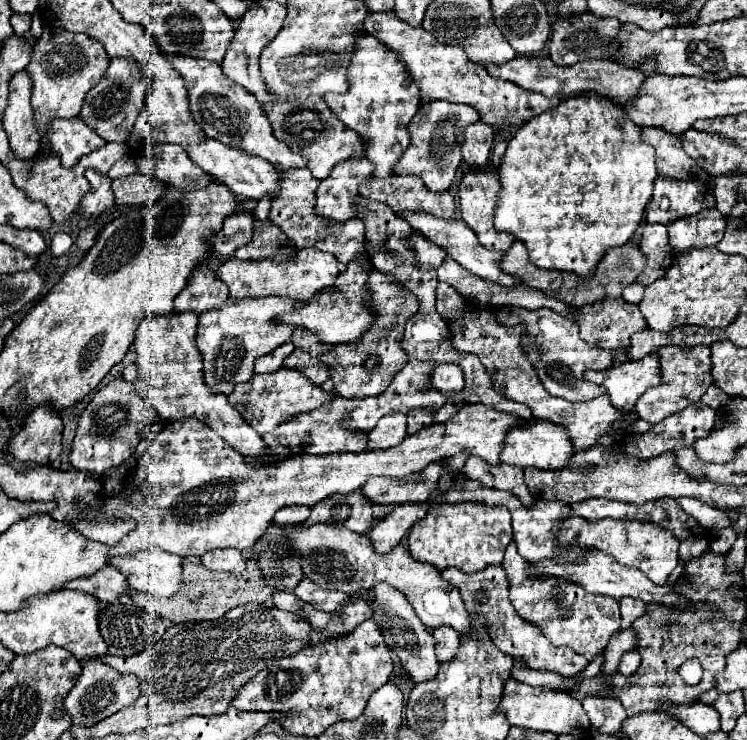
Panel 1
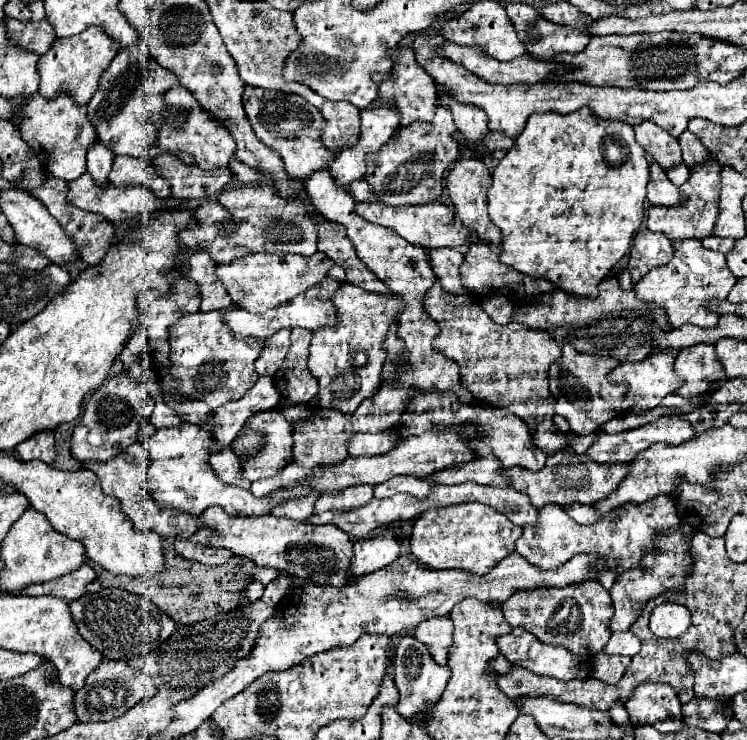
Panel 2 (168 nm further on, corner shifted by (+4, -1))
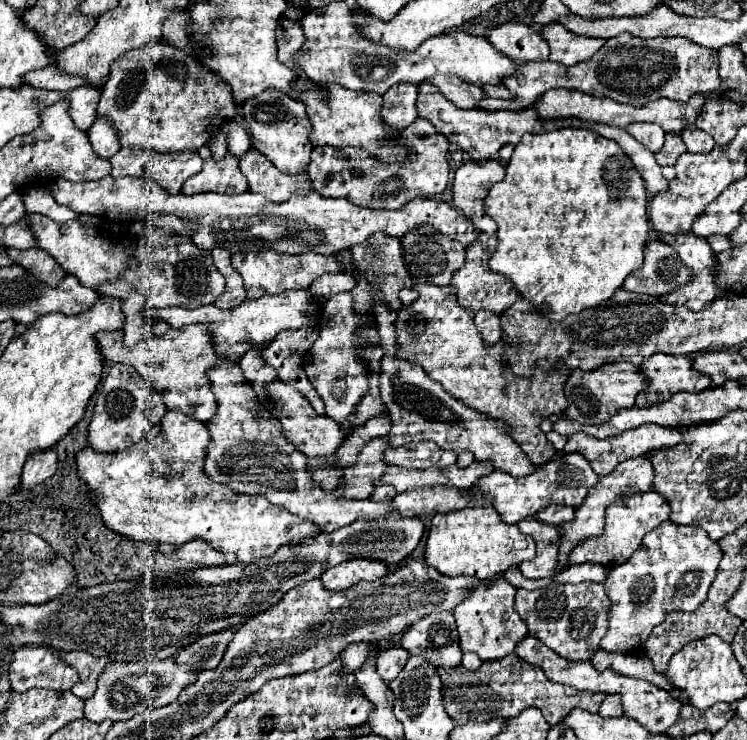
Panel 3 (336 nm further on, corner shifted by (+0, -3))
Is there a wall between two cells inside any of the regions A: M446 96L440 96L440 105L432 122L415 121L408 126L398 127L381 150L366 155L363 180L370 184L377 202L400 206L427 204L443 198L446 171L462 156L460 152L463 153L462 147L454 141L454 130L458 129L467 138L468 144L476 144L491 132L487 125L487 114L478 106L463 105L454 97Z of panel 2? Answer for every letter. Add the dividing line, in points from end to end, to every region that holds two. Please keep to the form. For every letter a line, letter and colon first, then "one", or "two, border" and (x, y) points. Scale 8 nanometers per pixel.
A: two, border (440, 105), (445, 106), (449, 110), (456, 128)

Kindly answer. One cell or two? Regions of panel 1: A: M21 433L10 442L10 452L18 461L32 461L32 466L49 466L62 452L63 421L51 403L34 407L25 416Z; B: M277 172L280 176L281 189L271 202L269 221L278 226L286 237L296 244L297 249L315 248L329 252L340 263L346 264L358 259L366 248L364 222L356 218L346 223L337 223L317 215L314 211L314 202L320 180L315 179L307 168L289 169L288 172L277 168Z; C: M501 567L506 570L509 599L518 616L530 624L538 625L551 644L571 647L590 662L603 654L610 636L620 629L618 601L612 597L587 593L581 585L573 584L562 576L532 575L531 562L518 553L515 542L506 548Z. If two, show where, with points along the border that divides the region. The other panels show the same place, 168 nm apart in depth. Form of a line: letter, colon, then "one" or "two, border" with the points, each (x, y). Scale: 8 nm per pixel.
A: one
B: one
C: one

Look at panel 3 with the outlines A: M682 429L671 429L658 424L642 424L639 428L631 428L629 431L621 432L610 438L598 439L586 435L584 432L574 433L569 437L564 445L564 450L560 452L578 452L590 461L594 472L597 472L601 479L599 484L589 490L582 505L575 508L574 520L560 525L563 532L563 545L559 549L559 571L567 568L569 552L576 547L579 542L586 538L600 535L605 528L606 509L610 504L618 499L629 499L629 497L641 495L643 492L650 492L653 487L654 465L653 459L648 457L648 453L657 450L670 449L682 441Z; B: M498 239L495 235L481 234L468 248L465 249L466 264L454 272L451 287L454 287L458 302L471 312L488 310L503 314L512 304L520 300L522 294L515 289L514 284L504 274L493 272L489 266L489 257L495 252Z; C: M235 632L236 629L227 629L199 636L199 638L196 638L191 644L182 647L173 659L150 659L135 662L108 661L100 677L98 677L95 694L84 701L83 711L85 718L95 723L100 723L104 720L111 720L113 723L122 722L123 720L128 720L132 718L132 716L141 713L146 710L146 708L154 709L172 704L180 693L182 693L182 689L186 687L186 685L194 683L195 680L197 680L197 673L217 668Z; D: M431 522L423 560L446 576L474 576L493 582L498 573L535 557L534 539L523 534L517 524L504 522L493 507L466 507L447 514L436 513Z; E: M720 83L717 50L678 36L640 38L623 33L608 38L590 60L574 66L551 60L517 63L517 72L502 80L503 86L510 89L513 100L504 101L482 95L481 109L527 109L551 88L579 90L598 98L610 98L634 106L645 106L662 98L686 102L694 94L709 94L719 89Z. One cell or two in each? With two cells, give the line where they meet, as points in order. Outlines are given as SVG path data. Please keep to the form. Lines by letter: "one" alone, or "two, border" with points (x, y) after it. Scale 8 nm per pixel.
A: two, border (646, 455), (643, 454), (626, 459), (610, 473), (601, 477)
B: one
C: two, border (173, 658), (178, 664), (192, 666), (197, 672)
D: one
E: one

